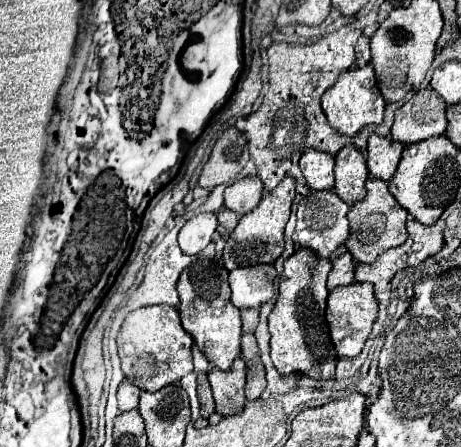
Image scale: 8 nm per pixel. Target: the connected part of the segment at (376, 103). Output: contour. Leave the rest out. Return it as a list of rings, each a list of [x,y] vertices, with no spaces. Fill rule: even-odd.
[[[369,64],[367,68],[343,72],[339,76],[339,80],[333,84],[333,88],[329,88],[323,94],[321,106],[323,106],[323,112],[325,112],[331,128],[337,134],[343,134],[343,136],[353,138],[365,126],[379,126],[379,122],[383,122],[385,100],[383,100],[381,92],[379,92],[379,88],[377,88],[375,74],[373,74],[373,66]]]

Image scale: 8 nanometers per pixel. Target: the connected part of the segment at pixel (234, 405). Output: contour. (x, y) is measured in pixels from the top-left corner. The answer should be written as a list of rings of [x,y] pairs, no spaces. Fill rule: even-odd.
[[[241,358],[235,360],[233,368],[229,372],[221,372],[213,368],[209,376],[209,384],[213,390],[213,398],[217,404],[217,412],[221,416],[235,416],[243,410],[247,398],[245,398],[245,362]]]

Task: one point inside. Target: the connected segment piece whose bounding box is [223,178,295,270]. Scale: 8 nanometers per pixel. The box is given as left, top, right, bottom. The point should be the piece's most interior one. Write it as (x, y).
(258, 239)

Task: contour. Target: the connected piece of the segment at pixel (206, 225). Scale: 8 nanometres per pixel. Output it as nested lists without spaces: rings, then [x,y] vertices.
[[[199,214],[187,220],[179,232],[179,248],[183,254],[199,254],[211,240],[217,228],[215,214]]]

